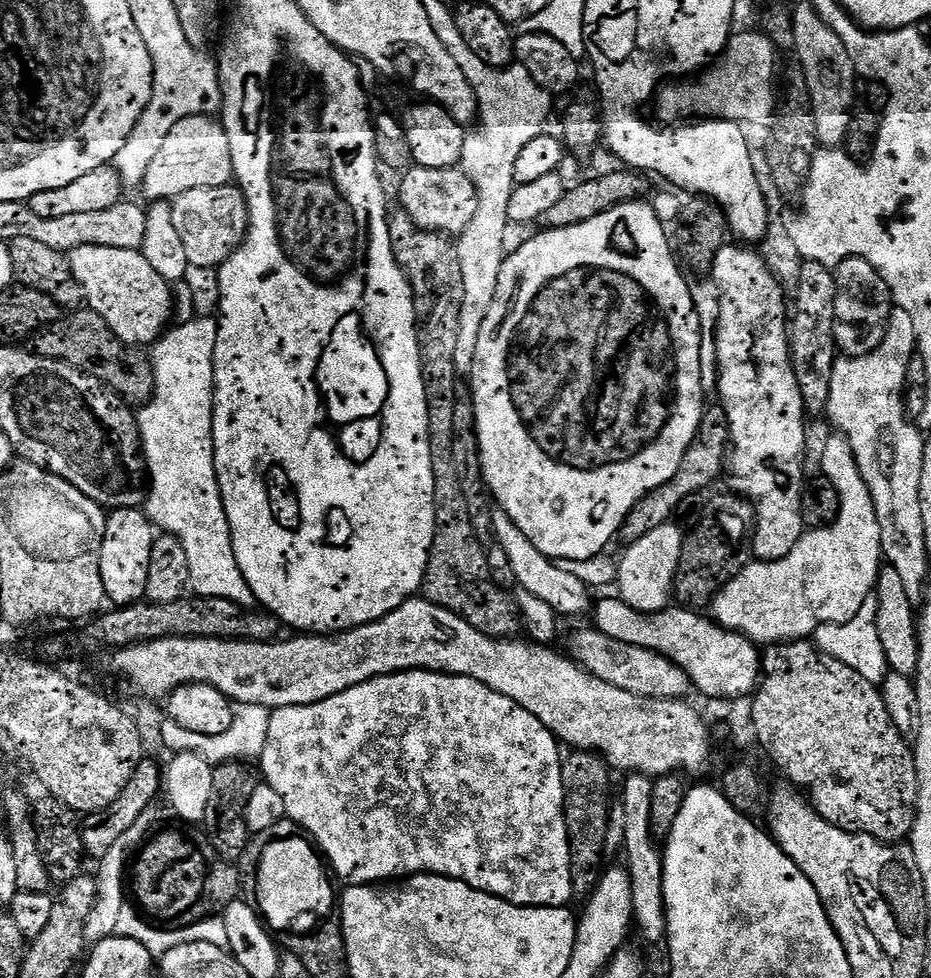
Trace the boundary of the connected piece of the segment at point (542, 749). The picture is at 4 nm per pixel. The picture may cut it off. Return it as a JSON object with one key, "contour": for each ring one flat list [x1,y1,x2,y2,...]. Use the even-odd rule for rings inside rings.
{"contour":[[395,672,389,676,379,676,370,682,362,682,358,686,354,686,342,694,334,694,322,702,314,702,306,706,286,706,285,708,275,709,270,716,269,734,266,737,265,750,258,759,258,768,266,783,274,786,274,790,278,790,278,794,282,794,282,798,286,802,286,810,288,811,287,819,289,821,293,820,296,824,301,824,309,832,305,833,318,845,319,851,326,857,331,871,337,877,340,875,342,879,348,880,344,882,347,882,349,885,370,884,376,886,381,882,395,881,397,878,435,874,461,880,478,890,482,890,486,894,497,896,506,902,517,904,523,908,563,908,573,903,571,900,574,900,574,893,572,890,570,842,568,841,566,818,564,817,564,783,562,782,562,756,560,757,560,751,562,751,562,748,556,737,552,735,552,732,546,725,538,722,538,718,534,718,534,714,530,714,525,708,518,706,510,698,506,698,500,692,490,690,490,686,486,686,474,678,469,676,451,676,449,672]]}

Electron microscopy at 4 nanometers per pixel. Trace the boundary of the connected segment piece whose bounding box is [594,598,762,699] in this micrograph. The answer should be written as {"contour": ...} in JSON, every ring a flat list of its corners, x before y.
{"contour":[[619,598,600,600,597,604,595,601,594,612,595,608,597,630,610,638,618,638,618,642,630,642,630,646,642,646,670,657,691,678,693,689,700,691,704,698,748,698,762,679,762,656,757,645,712,618,703,620,699,611,669,606,662,612,639,612]]}

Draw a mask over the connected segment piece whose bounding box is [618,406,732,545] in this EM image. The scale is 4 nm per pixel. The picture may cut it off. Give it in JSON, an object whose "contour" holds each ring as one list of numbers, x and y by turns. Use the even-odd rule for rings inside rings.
{"contour":[[719,406,709,407,705,411,704,417,700,419,700,425,696,431,694,442,690,450,686,450,686,458,682,458,682,466,678,466,678,474,670,478,662,486,658,486,652,492,648,492,638,501,626,514,624,524,619,530,619,539,624,539,625,545,638,542,638,538,643,538,645,534,650,534,650,530,658,530,658,526,669,523,672,516,680,508,683,500,691,498,695,492,700,492,703,488,708,488,720,476,720,471,725,471,726,457,730,452,730,426,726,418,726,410]]}

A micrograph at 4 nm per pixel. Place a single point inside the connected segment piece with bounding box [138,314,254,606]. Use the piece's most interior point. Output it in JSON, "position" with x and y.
{"position":[176,436]}

